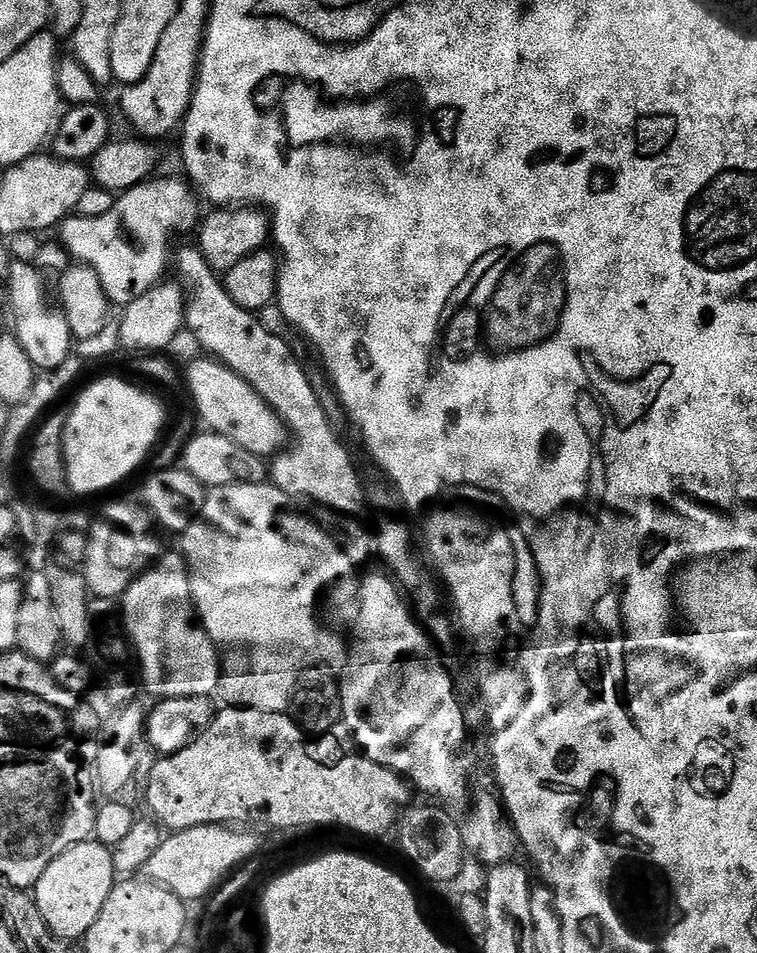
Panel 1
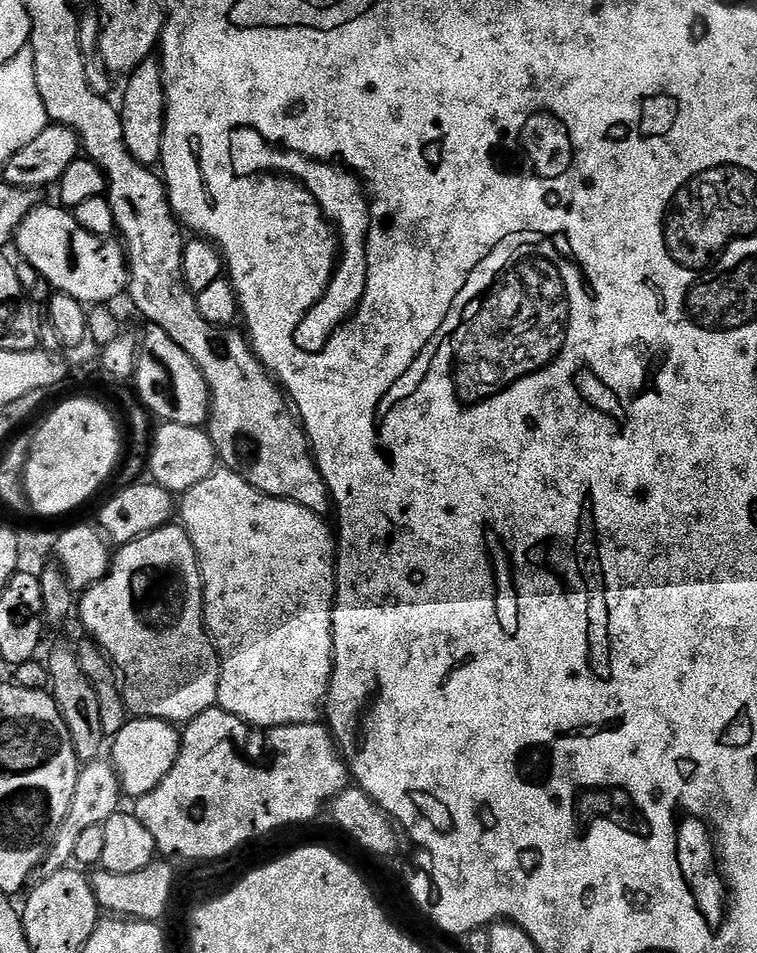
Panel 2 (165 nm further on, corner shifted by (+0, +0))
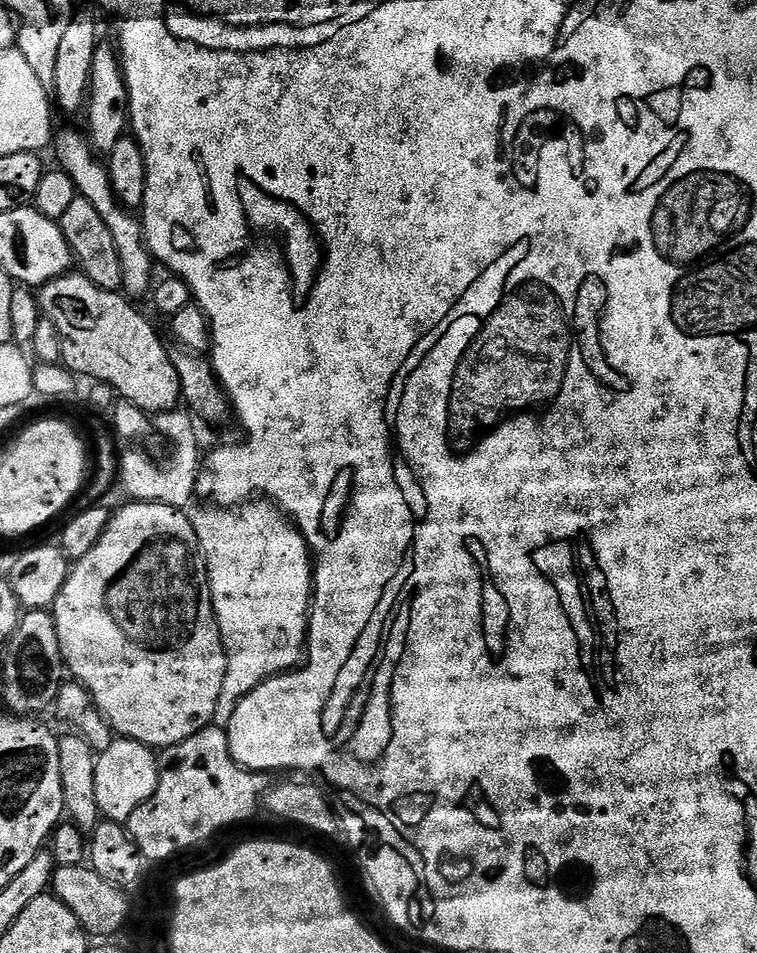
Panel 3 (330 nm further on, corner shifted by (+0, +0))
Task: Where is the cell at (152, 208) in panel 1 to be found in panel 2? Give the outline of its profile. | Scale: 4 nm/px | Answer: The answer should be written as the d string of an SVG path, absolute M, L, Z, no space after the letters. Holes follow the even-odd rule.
M37 206L16 231L14 248L52 290L66 294L85 306L104 306L107 300L123 297L128 291L128 261L119 239L95 236L78 226L71 211L63 207Z

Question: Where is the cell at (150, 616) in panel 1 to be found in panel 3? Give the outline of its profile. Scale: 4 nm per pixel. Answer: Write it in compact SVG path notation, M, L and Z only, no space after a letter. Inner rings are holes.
M128 502L120 513L113 515L108 521L108 529L102 534L100 541L86 554L86 558L75 561L71 565L66 582L58 594L56 603L51 609L58 630L58 646L62 650L65 669L71 679L77 680L94 698L98 710L106 718L117 737L142 742L153 750L167 750L180 744L186 738L198 734L198 730L209 727L214 718L214 710L218 706L218 694L222 694L222 682L226 678L226 650L222 642L220 627L214 614L210 582L204 556L200 552L198 534L194 534L191 519L179 508L159 503Z

